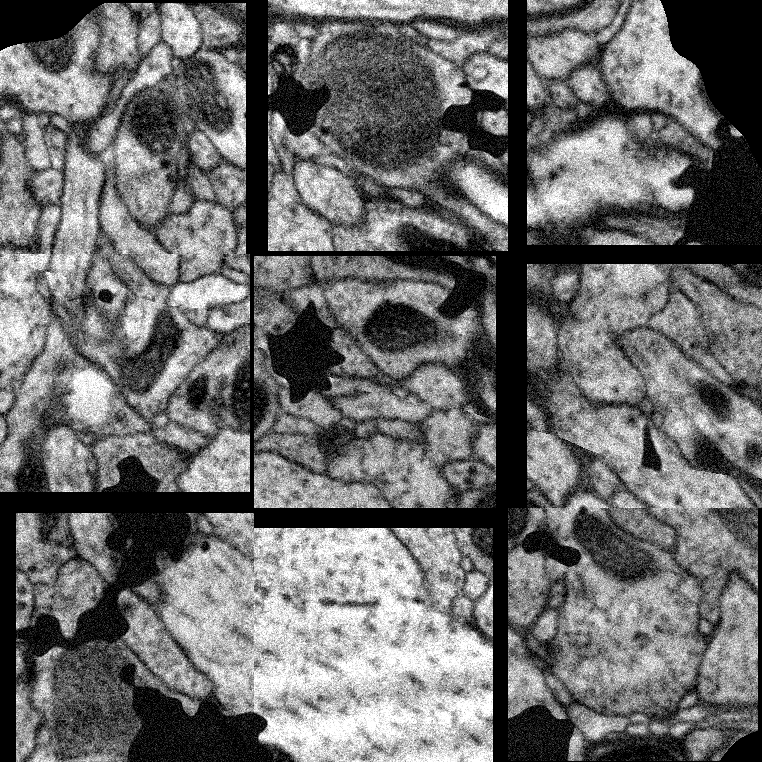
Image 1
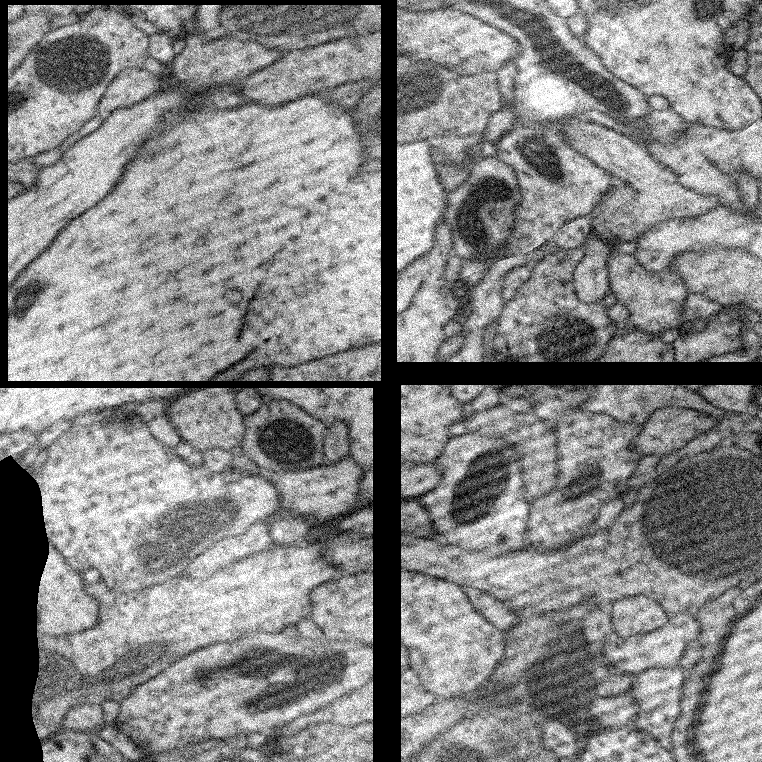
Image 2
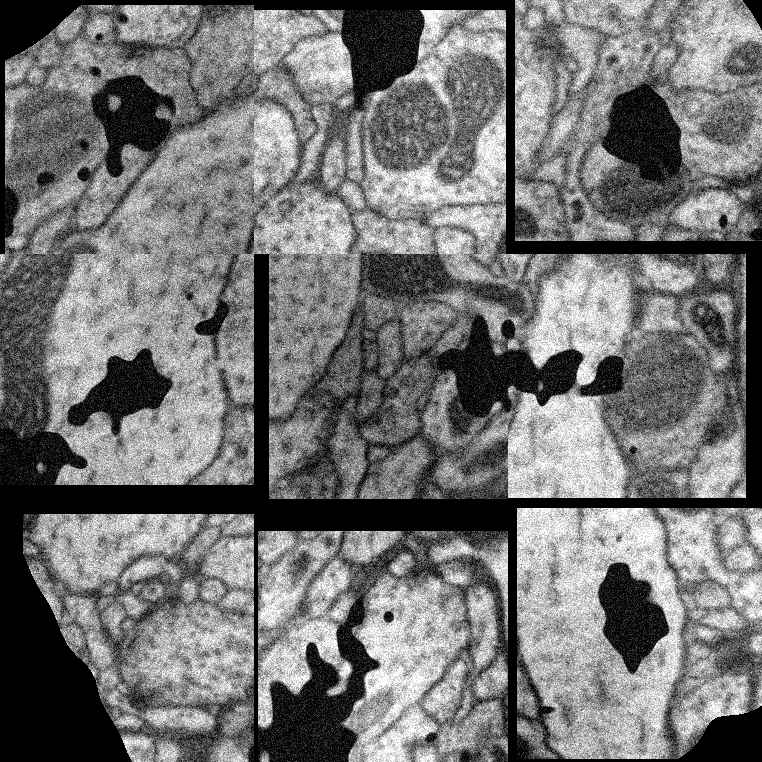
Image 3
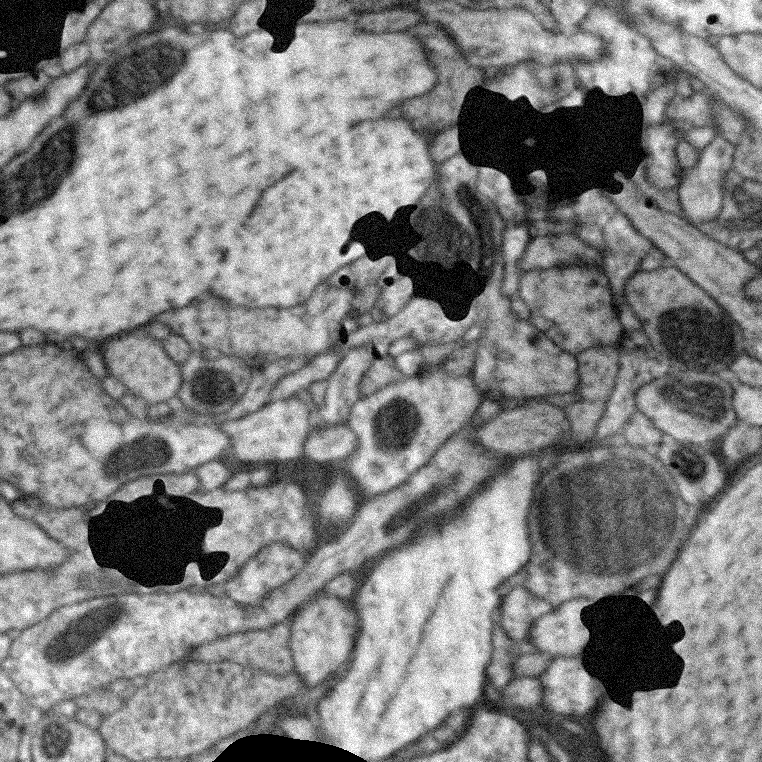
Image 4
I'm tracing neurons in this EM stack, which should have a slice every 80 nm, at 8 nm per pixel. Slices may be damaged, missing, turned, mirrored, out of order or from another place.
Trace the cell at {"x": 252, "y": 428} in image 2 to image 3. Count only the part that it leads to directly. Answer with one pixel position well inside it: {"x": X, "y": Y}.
{"x": 271, "y": 541}

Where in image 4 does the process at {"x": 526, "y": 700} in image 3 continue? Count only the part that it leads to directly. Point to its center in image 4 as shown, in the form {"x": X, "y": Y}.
{"x": 322, "y": 631}

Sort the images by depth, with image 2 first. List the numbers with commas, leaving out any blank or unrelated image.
2, 1, 4, 3

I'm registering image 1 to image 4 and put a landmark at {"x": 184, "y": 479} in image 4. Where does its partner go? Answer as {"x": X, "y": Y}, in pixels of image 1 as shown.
{"x": 618, "y": 501}

